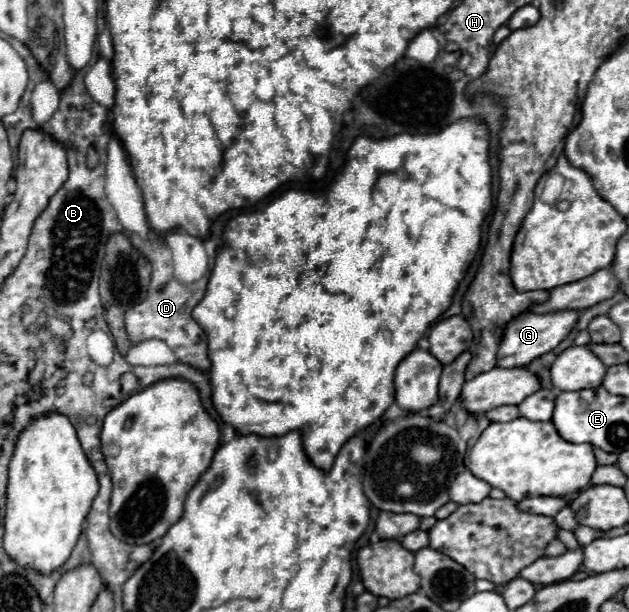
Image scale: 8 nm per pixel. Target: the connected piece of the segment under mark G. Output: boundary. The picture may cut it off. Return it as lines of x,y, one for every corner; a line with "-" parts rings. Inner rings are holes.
562,309
562,311
552,311
552,313
534,313
534,311
526,311
516,315
504,329
502,335
502,343
498,349
498,365
500,367
524,367
528,365
532,359
552,351
574,327
574,323
578,321
578,311
574,309

